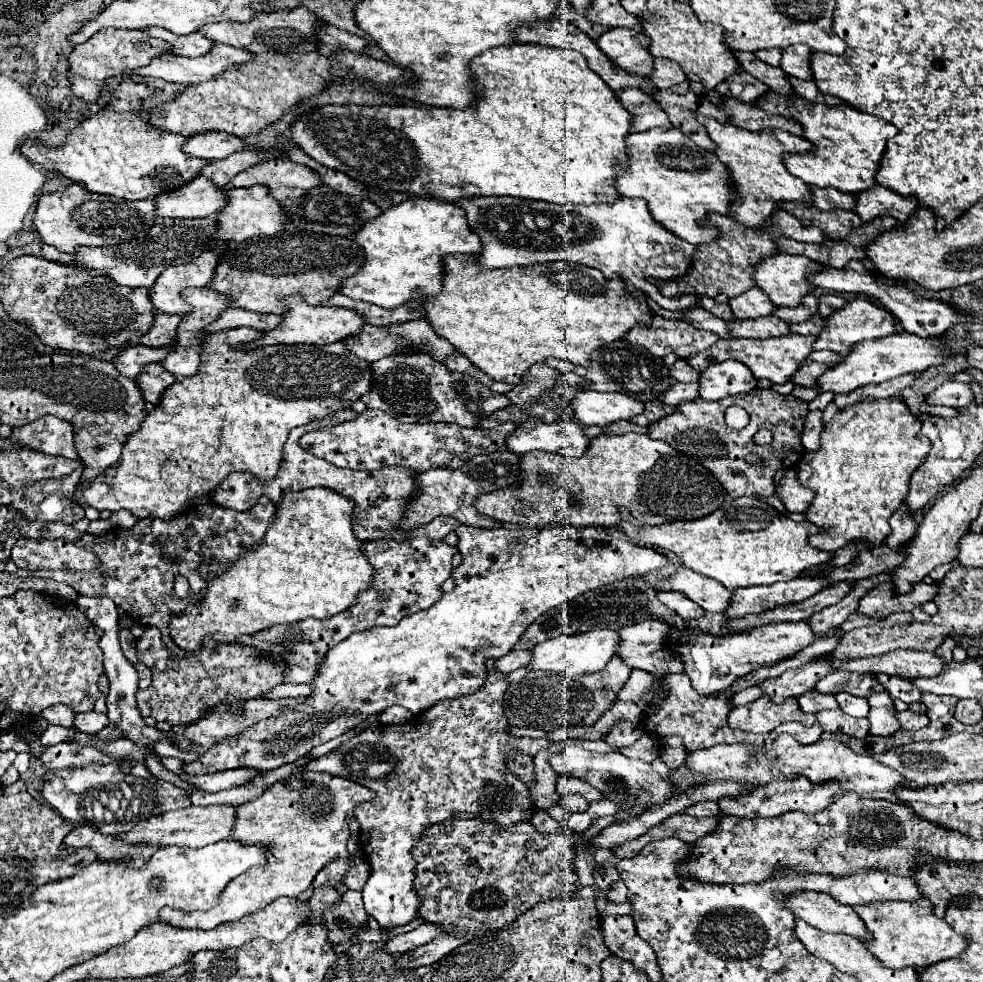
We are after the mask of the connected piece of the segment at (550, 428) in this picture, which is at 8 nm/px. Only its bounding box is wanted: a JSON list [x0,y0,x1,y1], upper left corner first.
[507,419,591,457]

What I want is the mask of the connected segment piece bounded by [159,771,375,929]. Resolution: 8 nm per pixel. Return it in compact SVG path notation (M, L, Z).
M295 773L285 781L279 781L271 785L259 799L249 801L245 805L239 805L237 813L237 823L233 829L233 841L241 841L247 845L257 845L257 843L267 843L271 845L269 849L269 863L267 867L251 867L237 879L233 879L225 891L221 893L219 905L211 911L195 911L195 913L181 913L175 909L163 909L159 913L159 919L169 923L169 925L179 925L179 927L193 927L193 929L213 929L221 923L229 921L239 921L241 917L249 913L257 913L257 909L265 909L265 905L271 905L277 897L299 897L309 885L313 883L315 875L329 863L341 857L347 857L347 839L349 839L349 819L353 819L353 811L359 803L371 801L375 793L359 783L353 783L343 777L335 777L329 773Z

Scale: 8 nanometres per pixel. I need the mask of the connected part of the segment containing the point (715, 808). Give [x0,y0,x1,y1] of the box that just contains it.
[685,801,721,817]

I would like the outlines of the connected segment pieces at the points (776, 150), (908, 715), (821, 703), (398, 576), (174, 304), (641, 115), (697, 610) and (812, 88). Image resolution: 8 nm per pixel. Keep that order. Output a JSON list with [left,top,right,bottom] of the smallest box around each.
[[697,115,813,227],[897,709,929,731],[797,689,839,713],[237,517,461,683],[149,250,221,313],[619,89,671,131],[657,591,705,619],[791,77,847,107]]

